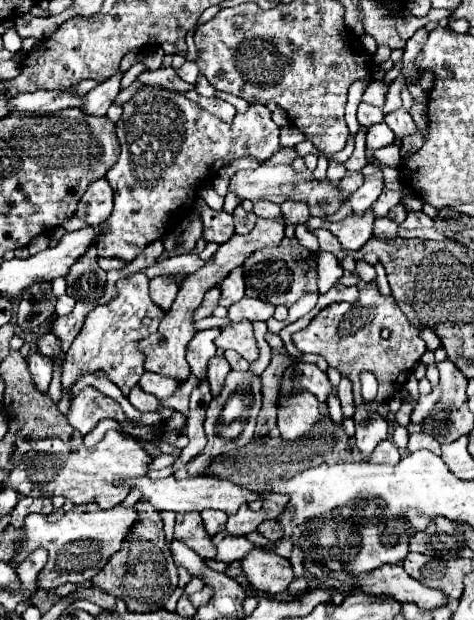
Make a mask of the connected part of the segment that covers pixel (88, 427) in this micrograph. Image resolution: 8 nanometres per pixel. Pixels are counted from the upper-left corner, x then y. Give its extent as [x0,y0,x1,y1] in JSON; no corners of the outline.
[67,387,137,435]

